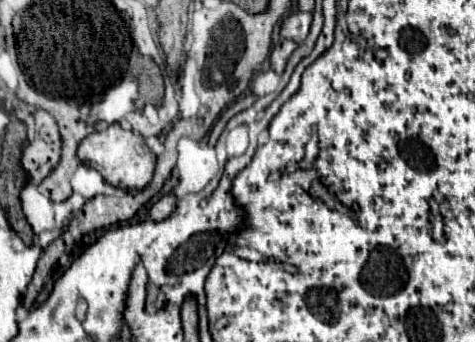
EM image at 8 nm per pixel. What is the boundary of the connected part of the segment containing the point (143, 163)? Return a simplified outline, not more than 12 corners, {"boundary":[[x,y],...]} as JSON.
{"boundary":[[112,124],[78,146],[108,184],[146,188],[156,156],[140,134]]}

